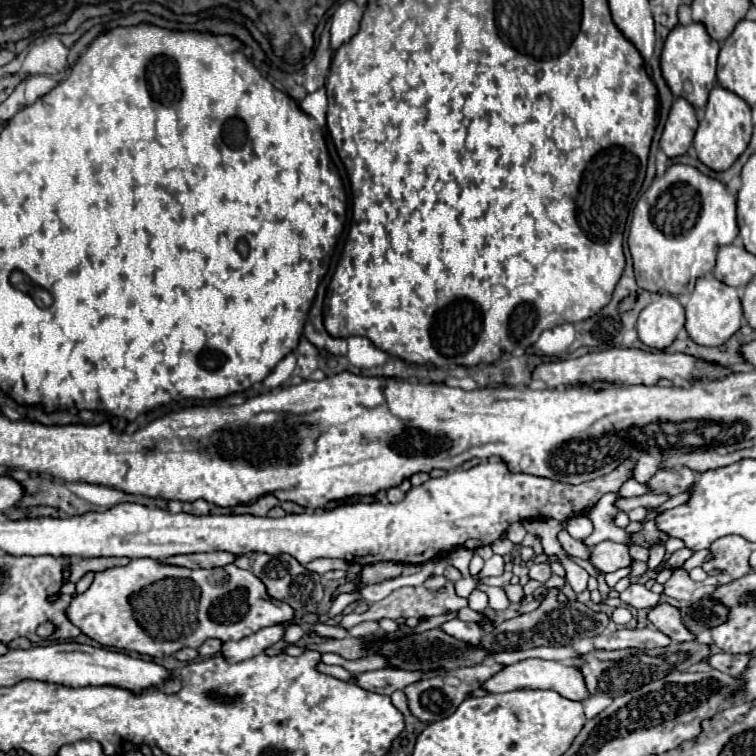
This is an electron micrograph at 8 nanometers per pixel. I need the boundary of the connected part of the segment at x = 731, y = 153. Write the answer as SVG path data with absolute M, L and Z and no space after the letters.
M716 86L706 104L704 118L700 120L700 126L694 136L694 148L698 154L698 160L708 166L714 172L724 172L728 170L736 158L748 148L750 138L752 138L752 122L750 122L750 108L740 100L734 92L728 92L720 86Z

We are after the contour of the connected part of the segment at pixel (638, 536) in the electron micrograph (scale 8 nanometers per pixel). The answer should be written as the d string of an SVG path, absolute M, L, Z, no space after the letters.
M655 521L631 522L626 530L632 534L632 542L646 548L655 543L665 544L670 539L667 534L657 529Z

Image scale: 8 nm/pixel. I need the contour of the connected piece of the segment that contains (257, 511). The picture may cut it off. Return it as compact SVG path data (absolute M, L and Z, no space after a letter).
M268 494L258 498L254 504L244 504L244 506L234 506L234 508L222 508L222 506L212 506L210 512L212 514L252 514L252 516L266 516L274 506L278 506L280 502L276 500L276 496Z

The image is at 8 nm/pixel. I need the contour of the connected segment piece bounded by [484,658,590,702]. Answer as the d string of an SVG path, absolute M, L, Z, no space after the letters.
M528 658L522 660L518 664L506 666L502 672L498 672L496 676L492 676L492 680L484 682L484 688L488 692L512 692L512 690L522 690L522 688L532 688L532 690L554 690L560 696L568 698L568 700L576 700L576 702L584 702L586 698L590 698L590 692L586 688L586 680L584 674L580 672L580 668L576 666L568 666L562 662L548 662L548 660L540 660L540 658Z

